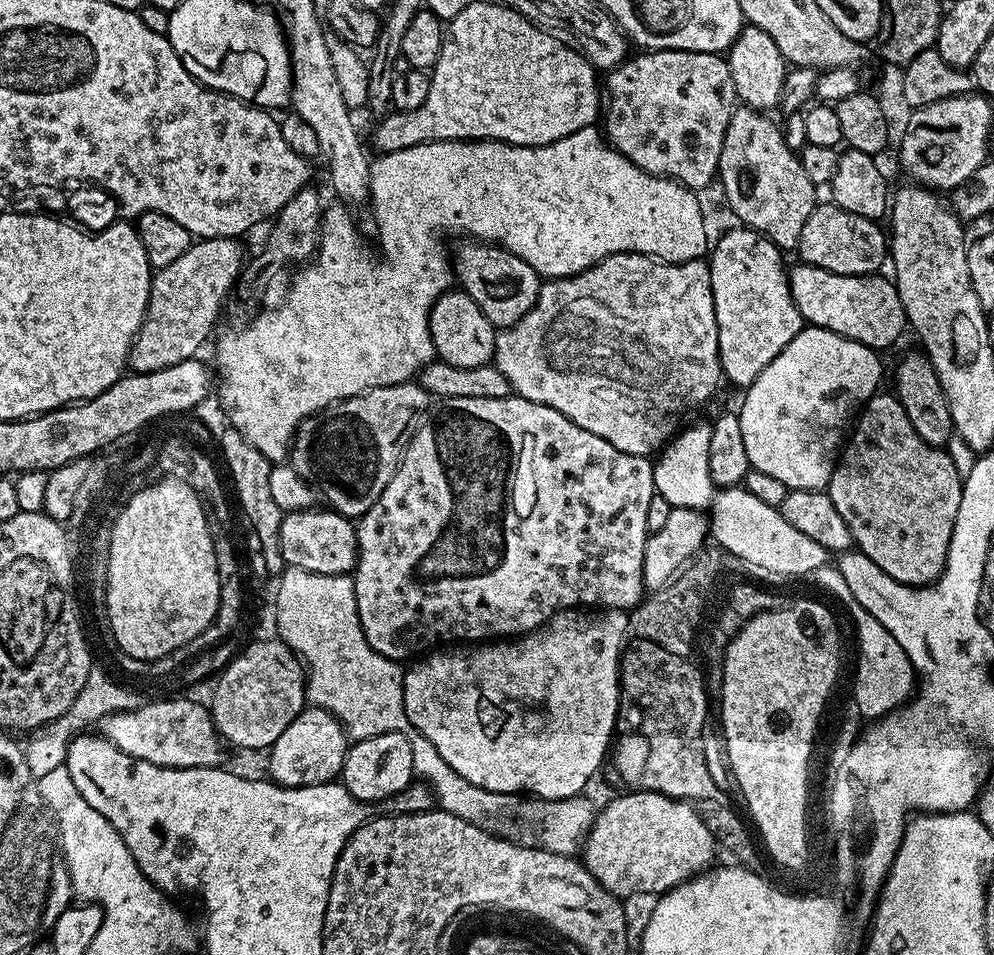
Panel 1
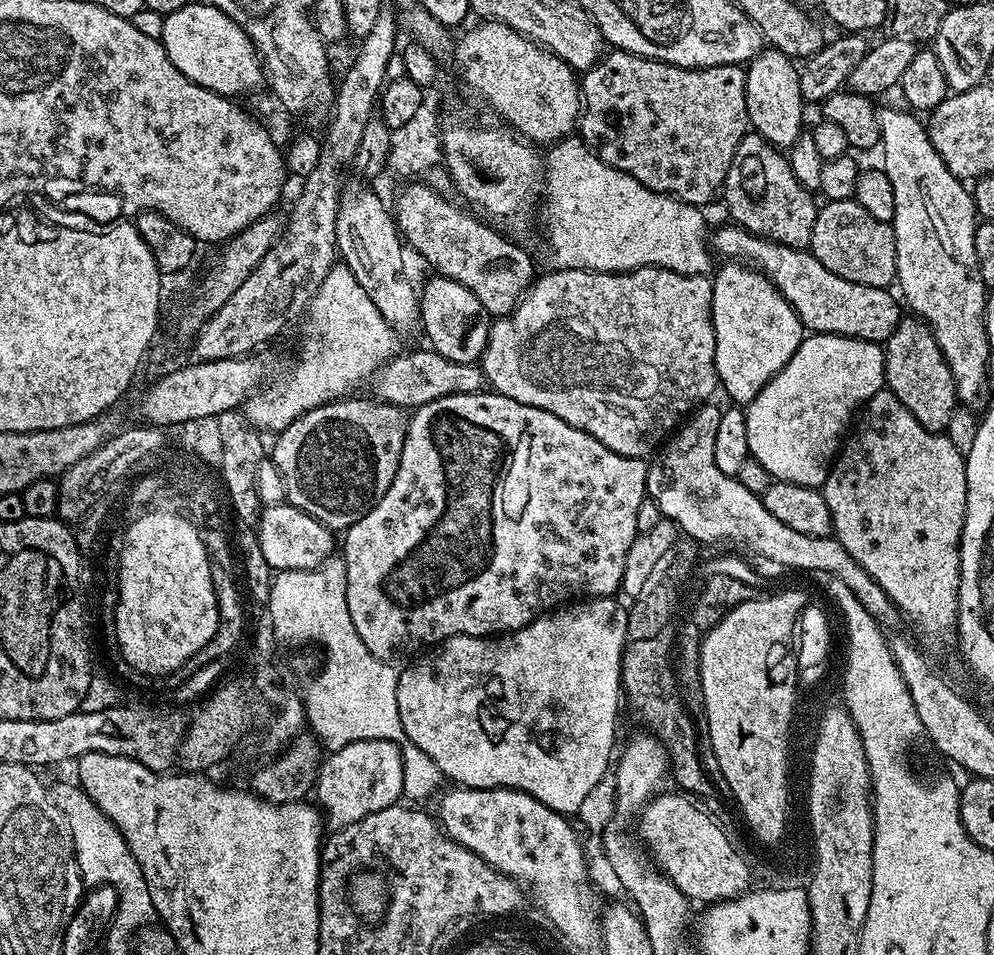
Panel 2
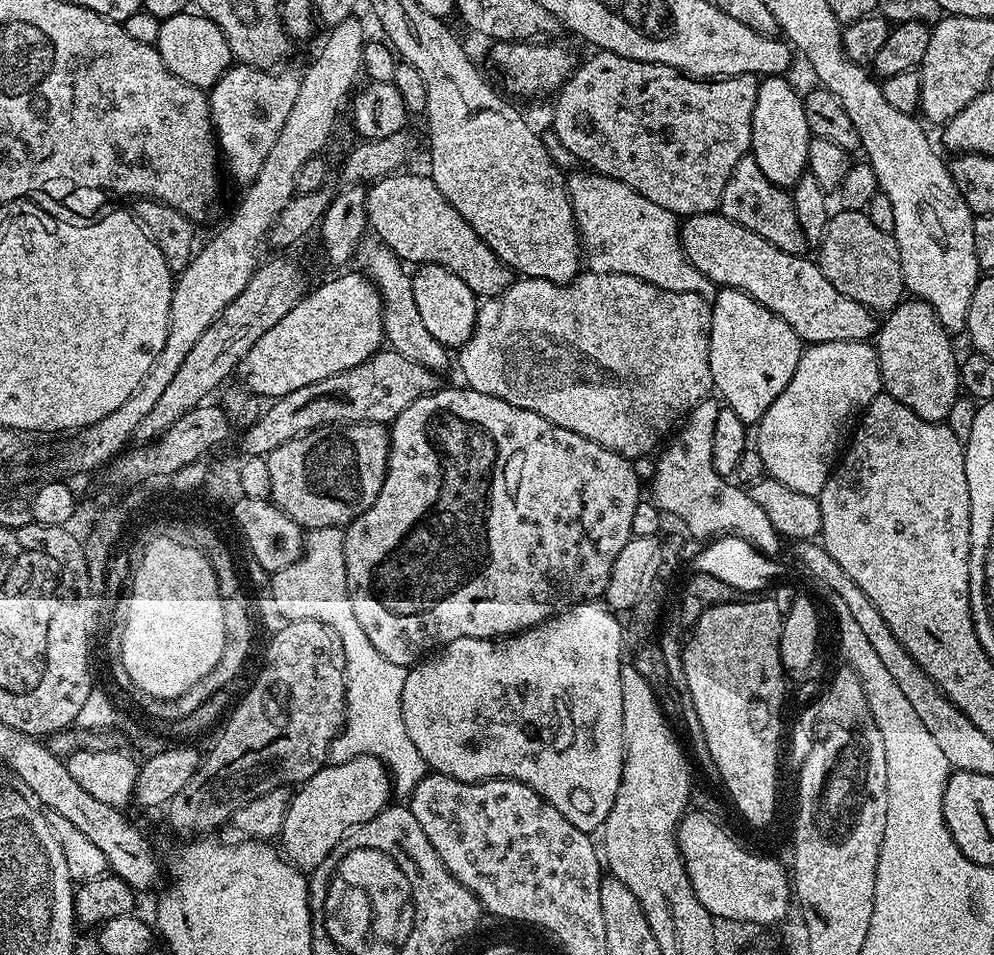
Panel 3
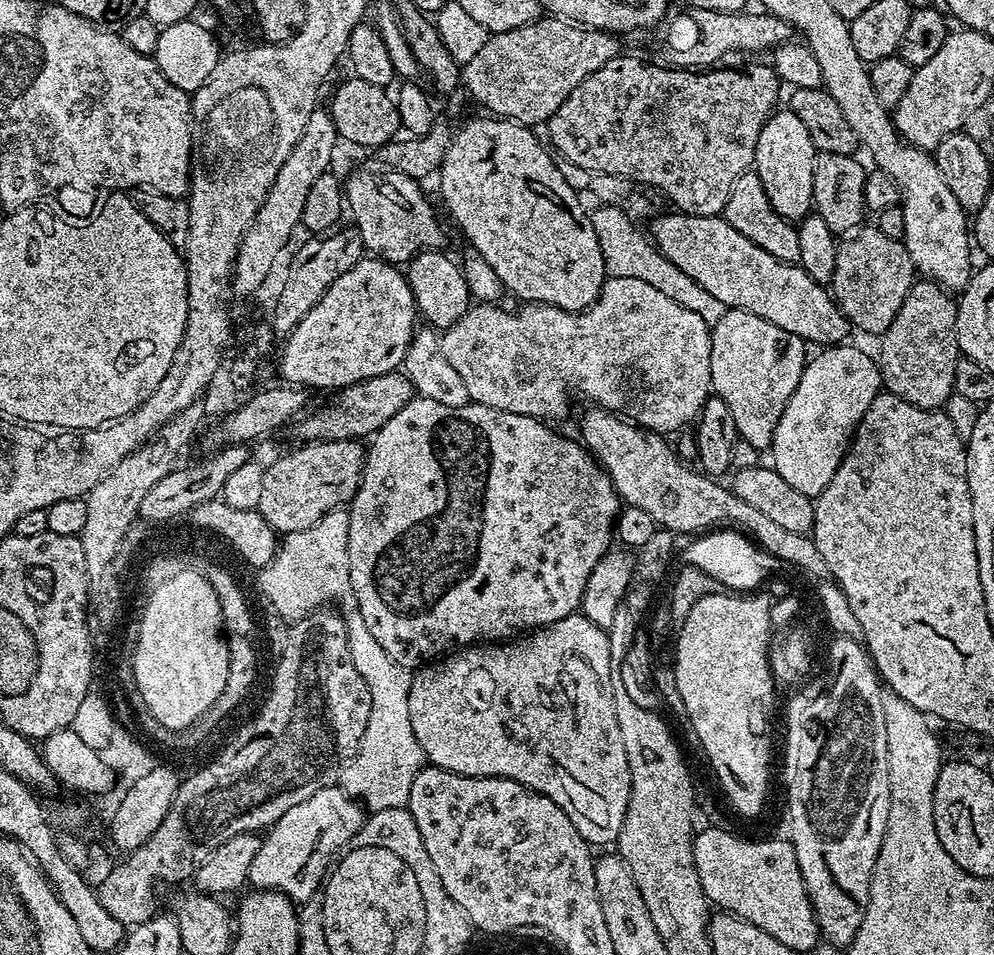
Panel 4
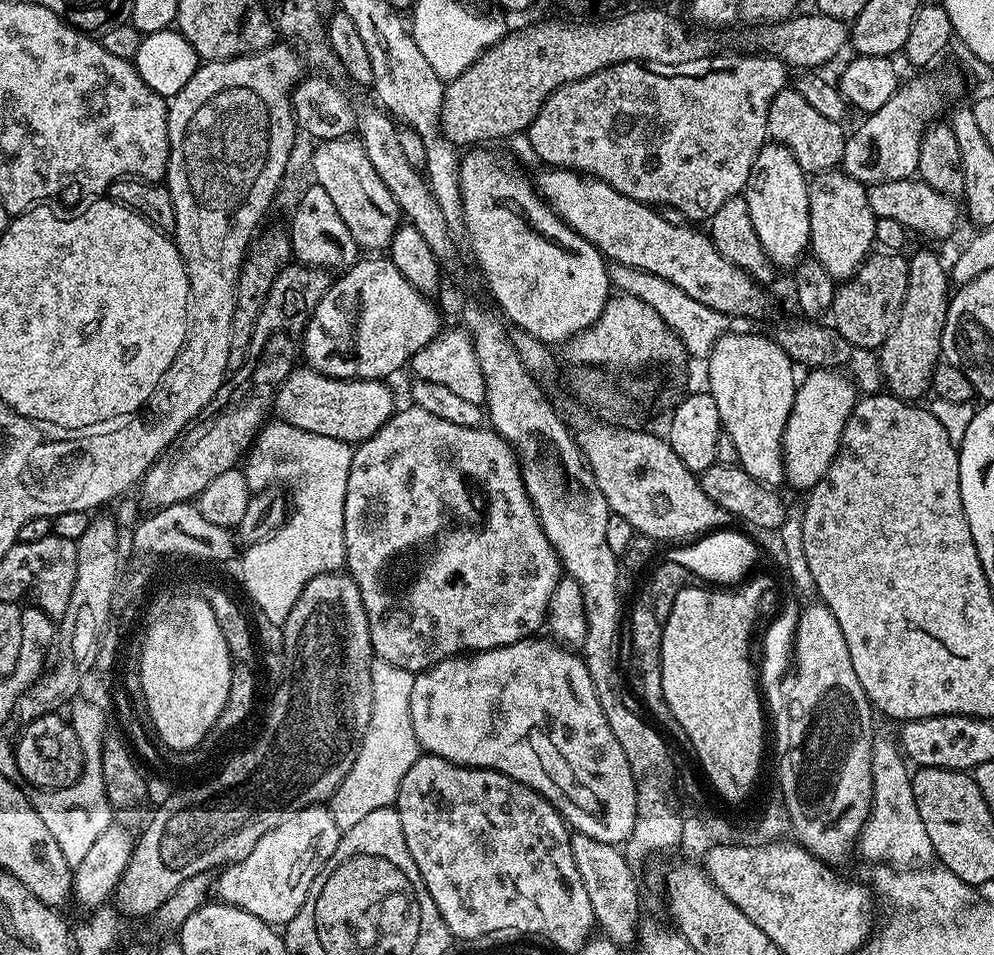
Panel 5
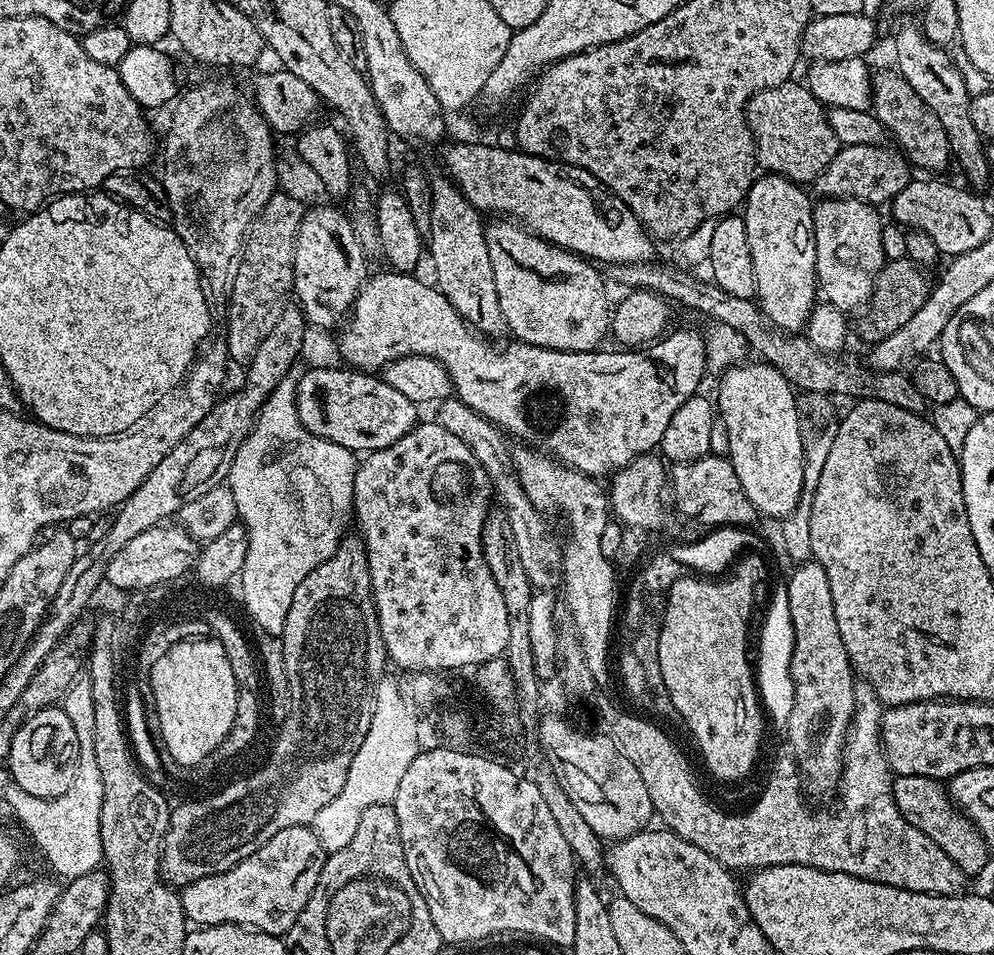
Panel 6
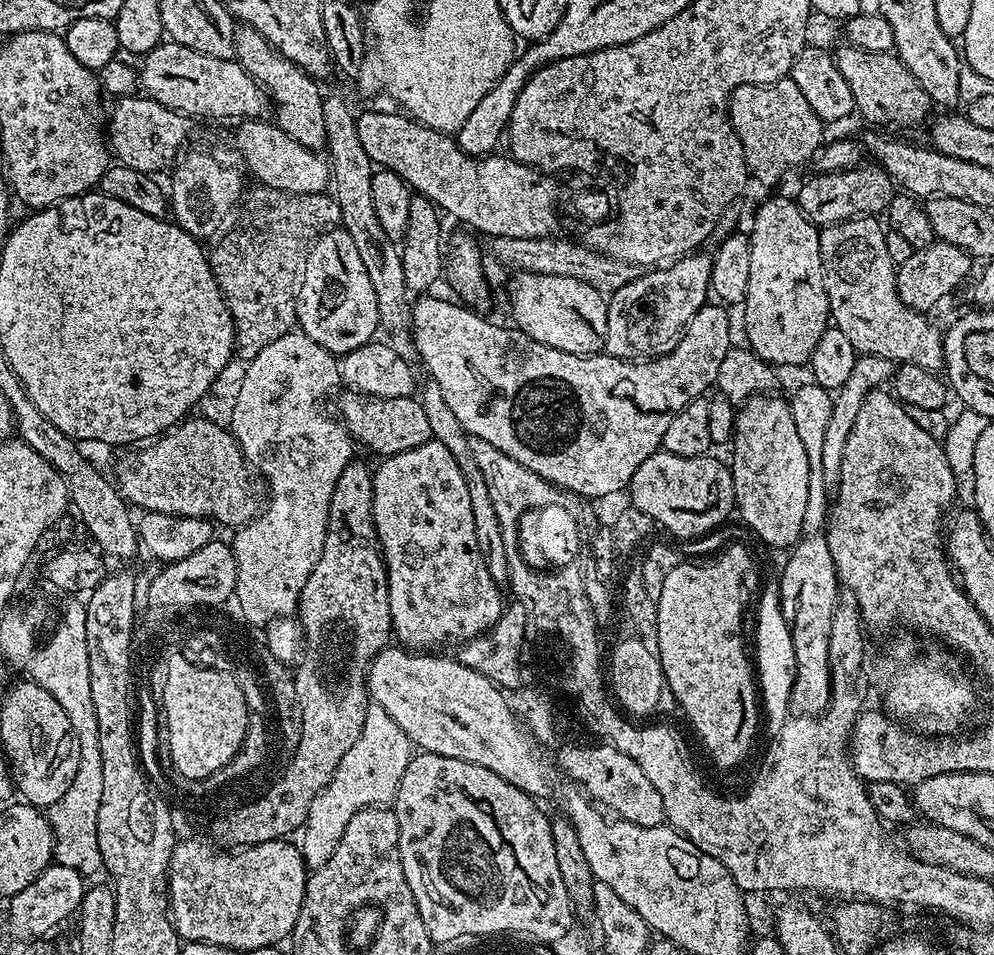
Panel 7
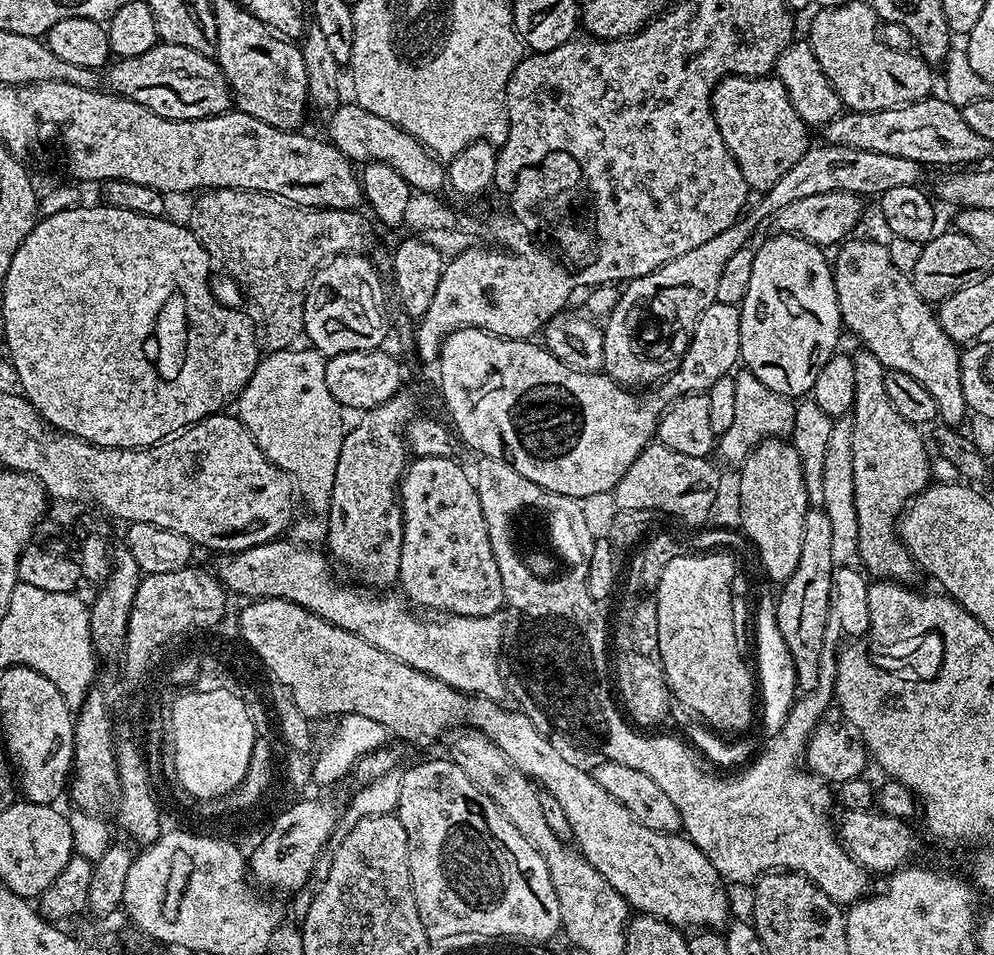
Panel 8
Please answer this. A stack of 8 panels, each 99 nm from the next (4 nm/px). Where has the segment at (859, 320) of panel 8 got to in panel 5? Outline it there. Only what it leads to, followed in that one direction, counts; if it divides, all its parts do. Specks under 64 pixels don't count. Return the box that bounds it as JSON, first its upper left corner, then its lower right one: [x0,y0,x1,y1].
[808,170,876,280]

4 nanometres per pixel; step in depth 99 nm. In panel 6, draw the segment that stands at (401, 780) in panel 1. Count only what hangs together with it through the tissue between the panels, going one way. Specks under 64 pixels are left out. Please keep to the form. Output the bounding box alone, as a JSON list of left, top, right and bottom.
[180,825,325,937]

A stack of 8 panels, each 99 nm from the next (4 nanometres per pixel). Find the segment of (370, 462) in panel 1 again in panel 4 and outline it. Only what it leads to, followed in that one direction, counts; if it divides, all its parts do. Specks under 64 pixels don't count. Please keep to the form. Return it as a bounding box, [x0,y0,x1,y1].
[255,439,366,534]

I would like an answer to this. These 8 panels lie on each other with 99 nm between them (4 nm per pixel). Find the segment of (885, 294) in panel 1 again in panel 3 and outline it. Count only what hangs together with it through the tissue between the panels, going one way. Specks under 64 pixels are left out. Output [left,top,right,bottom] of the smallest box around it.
[680,211,878,345]

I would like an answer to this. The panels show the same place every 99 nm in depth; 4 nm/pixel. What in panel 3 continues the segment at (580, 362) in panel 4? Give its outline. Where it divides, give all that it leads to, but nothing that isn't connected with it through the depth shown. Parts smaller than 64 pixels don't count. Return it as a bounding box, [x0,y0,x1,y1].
[458,270,713,458]

